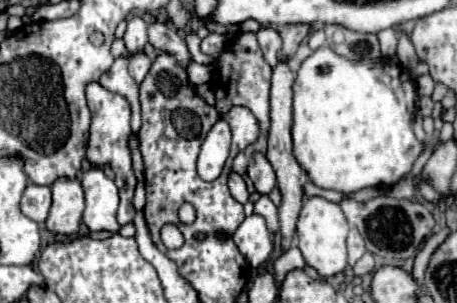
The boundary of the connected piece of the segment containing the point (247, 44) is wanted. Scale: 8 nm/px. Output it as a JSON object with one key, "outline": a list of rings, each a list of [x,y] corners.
{"outline":[[[239,33],[235,35],[235,39],[231,39],[231,43],[227,45],[227,49],[219,55],[217,59],[217,69],[215,69],[215,97],[217,97],[217,105],[215,109],[223,115],[227,113],[233,105],[243,105],[247,107],[259,121],[261,127],[261,135],[255,141],[255,145],[251,145],[249,149],[241,151],[235,161],[233,161],[233,171],[243,175],[247,171],[247,165],[253,157],[253,153],[267,153],[267,131],[269,131],[269,73],[271,67],[269,63],[263,59],[261,47],[257,43],[255,33]]]}

